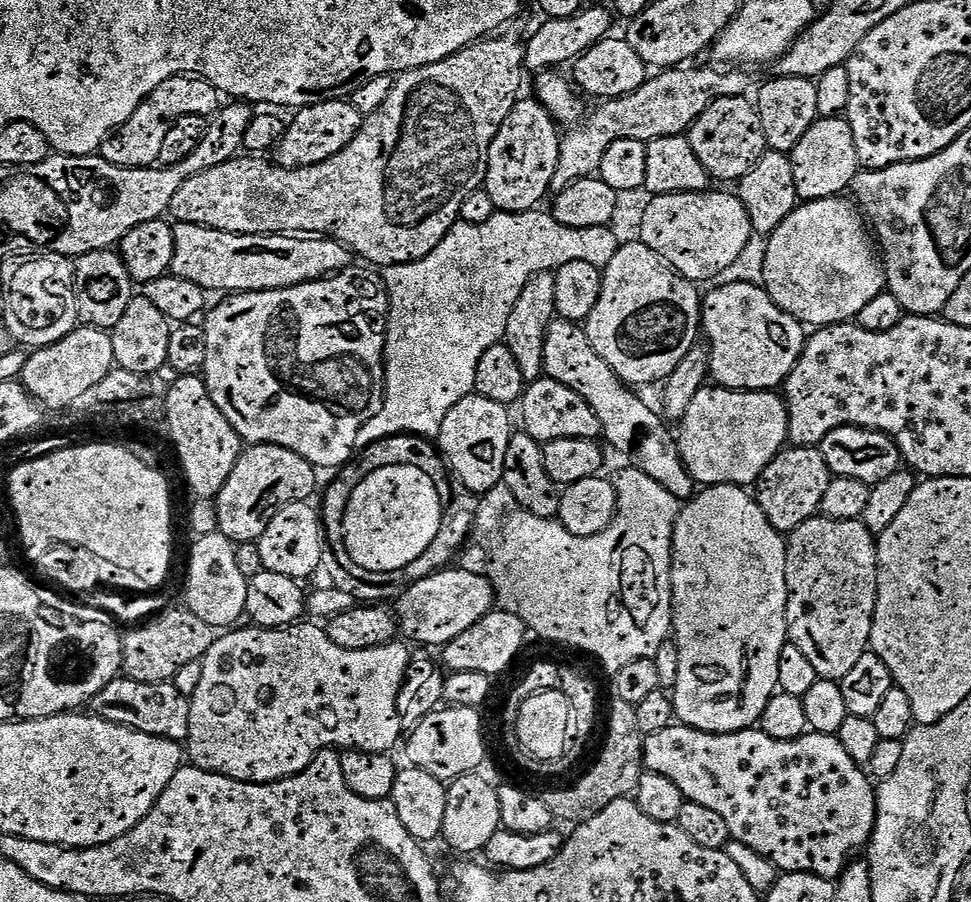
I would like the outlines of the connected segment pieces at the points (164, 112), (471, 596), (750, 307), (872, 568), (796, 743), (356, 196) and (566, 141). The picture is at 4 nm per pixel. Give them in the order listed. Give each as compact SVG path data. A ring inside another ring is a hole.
M191 75L175 76L151 92L134 114L119 129L112 133L98 149L98 154L119 168L151 168L162 154L162 142L170 134L172 124L178 118L202 116L211 118L222 107L222 94L208 80L193 78Z
M449 566L433 576L422 578L399 593L395 601L395 615L398 617L398 628L401 633L413 636L420 644L449 644L462 630L470 630L474 622L478 622L493 611L494 584L476 572L467 572L464 568Z
M724 284L702 300L702 332L706 340L708 336L706 344L712 353L711 375L717 385L729 389L779 389L804 352L805 325L778 307L756 284Z
M817 514L793 530L786 543L788 605L784 616L788 619L787 639L810 658L822 680L838 682L850 674L858 658L870 648L870 630L880 593L877 537L864 525L863 519L832 520Z
M676 722L671 727L658 730L657 733L649 735L645 739L644 767L647 771L662 774L662 778L670 778L670 782L674 782L674 786L678 786L678 790L682 790L685 801L692 801L699 806L706 806L707 809L714 810L729 826L729 834L733 841L742 843L750 850L756 851L758 855L764 856L777 870L784 874L811 872L812 875L821 876L824 880L835 881L848 867L850 857L856 854L851 854L851 852L858 851L860 847L863 849L871 841L872 831L876 825L876 788L869 773L861 765L856 764L854 758L850 758L850 754L846 754L846 749L843 748L840 740L836 739L835 736L823 736L821 732L809 731L807 736L797 740L779 740L778 738L770 738L765 732L759 730L714 734Z
M504 30L491 38L477 40L469 48L462 49L458 54L454 54L442 62L434 62L430 66L422 66L409 72L399 73L390 90L390 98L386 98L386 102L382 102L380 109L365 119L364 125L356 137L352 139L350 146L346 146L341 152L334 154L334 158L330 158L326 162L315 164L309 168L281 168L276 162L267 164L264 161L267 159L264 158L237 158L226 161L222 166L214 166L202 174L190 177L186 182L182 182L178 194L174 194L170 209L171 219L181 224L201 224L207 228L233 232L243 236L295 236L303 234L308 238L337 240L342 246L348 248L353 257L360 259L361 256L362 259L369 260L369 262L364 262L369 265L377 264L377 266L372 266L380 270L399 264L418 262L422 258L426 258L426 254L433 252L438 246L438 242L442 242L442 238L446 238L448 231L458 223L460 211L462 205L466 203L466 198L470 198L470 194L483 189L490 146L494 142L502 122L506 122L510 110L514 110L516 101L521 99L520 87L524 84L524 76L526 77L524 67L526 44L522 36L520 40L518 33L508 31L512 30Z
M715 66L716 68L678 67L661 71L644 81L634 94L619 96L617 100L605 100L600 109L577 123L572 132L560 142L558 170L554 174L553 189L566 190L568 184L599 173L600 159L614 142L637 140L647 144L650 140L685 135L696 119L719 99L744 96L748 91L747 71L736 66Z

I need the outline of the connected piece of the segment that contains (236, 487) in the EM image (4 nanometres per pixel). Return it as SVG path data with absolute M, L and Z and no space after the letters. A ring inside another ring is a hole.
M254 444L245 447L241 451L238 462L226 478L226 486L222 486L220 495L215 497L214 503L218 514L218 531L220 535L232 541L237 546L243 546L251 542L259 541L261 534L274 522L274 518L291 504L302 504L311 501L312 495L316 492L317 469L306 458L286 450L282 446L273 444Z

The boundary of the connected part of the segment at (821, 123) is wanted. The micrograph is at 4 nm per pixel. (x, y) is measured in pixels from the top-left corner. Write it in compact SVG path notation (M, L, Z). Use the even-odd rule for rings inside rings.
M820 118L802 134L802 142L794 146L790 153L794 170L794 186L801 201L830 200L847 193L852 187L852 179L861 167L854 146L854 134L847 119Z

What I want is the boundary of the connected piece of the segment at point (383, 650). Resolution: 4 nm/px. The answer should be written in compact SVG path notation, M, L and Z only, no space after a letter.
M296 626L291 630L273 630L270 628L237 627L228 630L216 639L210 650L204 655L202 666L202 682L198 682L198 690L190 697L190 730L186 741L186 756L193 765L207 772L222 774L226 778L245 780L251 784L273 784L275 780L284 780L288 776L297 776L317 754L328 749L359 750L370 753L391 753L396 743L401 743L400 724L402 717L398 710L398 698L408 676L410 652L400 642L383 644L370 650L342 650L342 646L334 646L330 642L327 631L320 628L304 628Z

